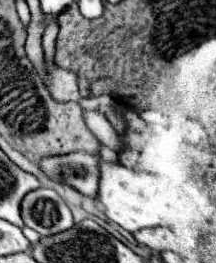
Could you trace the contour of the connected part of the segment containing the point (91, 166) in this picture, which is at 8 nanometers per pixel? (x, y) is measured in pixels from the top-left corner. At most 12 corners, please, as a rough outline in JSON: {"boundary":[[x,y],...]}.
{"boundary":[[98,156],[44,158],[40,168],[86,196],[98,190]]}

